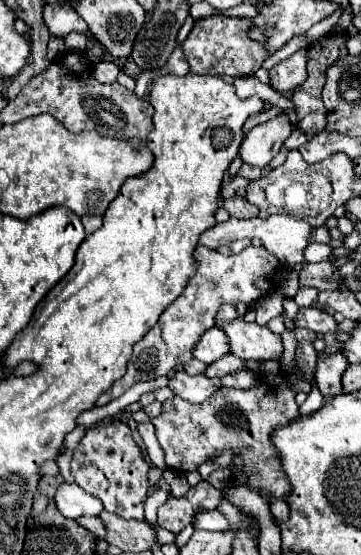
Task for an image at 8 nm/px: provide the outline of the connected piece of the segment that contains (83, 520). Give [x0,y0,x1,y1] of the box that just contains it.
[77,516,105,538]

